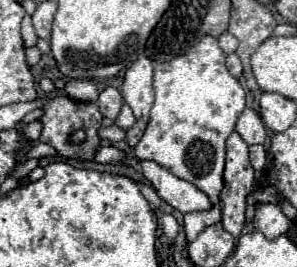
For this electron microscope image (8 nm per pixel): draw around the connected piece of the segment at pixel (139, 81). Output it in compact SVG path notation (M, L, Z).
M139 58L125 72L121 94L135 114L135 126L127 130L125 138L129 146L137 146L149 124L149 112L153 106L151 80L153 80L153 62L149 62L149 58Z

